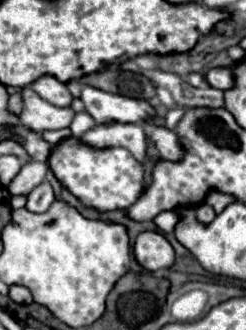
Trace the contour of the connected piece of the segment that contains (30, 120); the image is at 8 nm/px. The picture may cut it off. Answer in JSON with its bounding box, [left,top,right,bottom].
[19,88,75,132]

